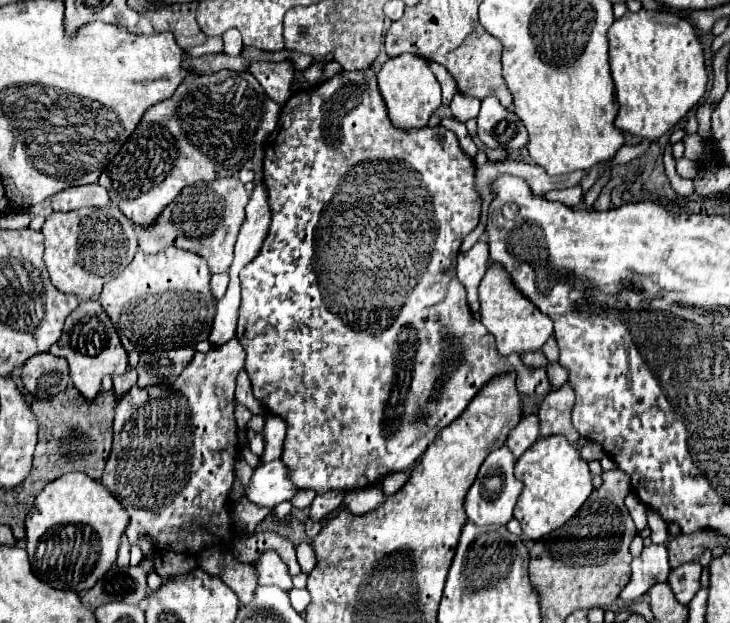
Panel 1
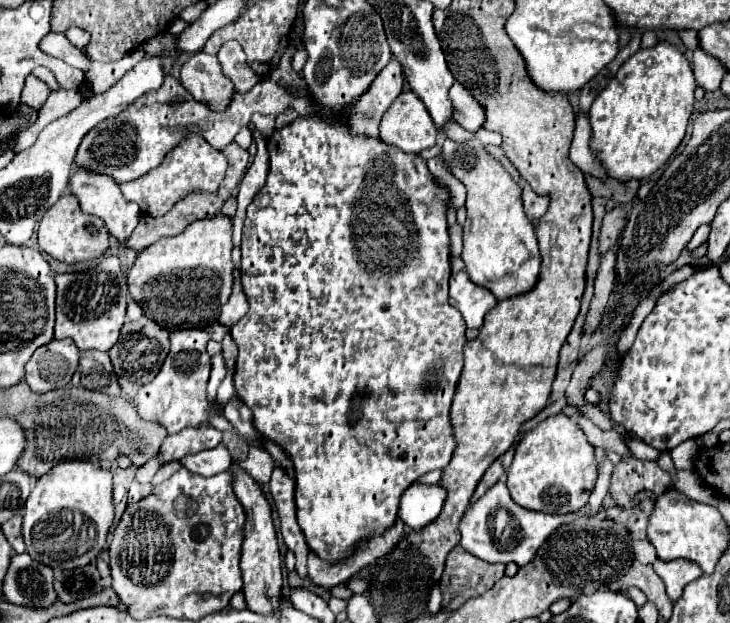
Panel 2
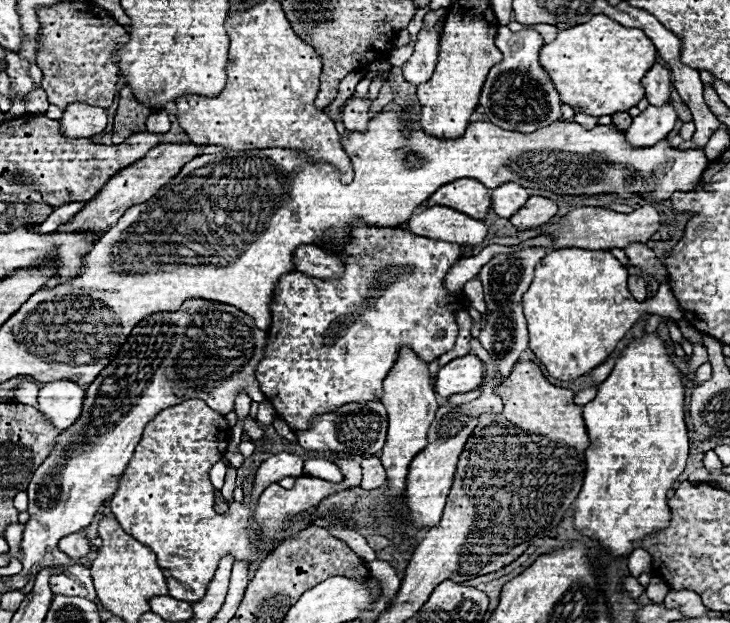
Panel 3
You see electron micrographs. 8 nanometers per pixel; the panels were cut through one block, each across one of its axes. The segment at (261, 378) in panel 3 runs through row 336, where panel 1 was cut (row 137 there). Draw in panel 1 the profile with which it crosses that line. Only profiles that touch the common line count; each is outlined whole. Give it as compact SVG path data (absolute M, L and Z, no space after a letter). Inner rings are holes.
M368 68L368 70L354 70L354 72L348 72L348 70L342 70L338 72L336 76L316 84L316 86L310 86L310 88L304 88L304 90L298 90L294 92L284 104L282 104L282 110L280 110L280 118L278 118L278 126L276 130L266 138L264 142L264 186L266 186L266 192L268 192L268 206L270 206L270 214L272 214L272 222L270 222L270 230L268 230L268 236L264 240L264 246L260 250L260 254L248 264L242 268L240 272L240 286L242 286L242 304L240 304L240 316L238 316L236 338L238 342L244 346L246 350L246 372L252 380L252 392L256 396L256 400L266 408L266 412L274 414L274 416L280 416L284 422L286 422L286 440L284 440L284 450L282 450L282 456L280 460L284 462L284 466L288 468L288 478L292 480L292 484L298 488L298 490L314 490L316 494L326 494L330 490L342 490L342 492L350 492L350 490L358 490L358 488L368 488L368 486L376 486L380 482L380 478L386 478L388 474L394 474L394 472L400 472L400 470L406 470L410 468L428 448L428 444L442 432L442 428L446 428L450 422L454 422L462 412L464 408L470 404L470 400L478 394L478 390L486 384L486 380L498 376L498 374L504 374L504 372L516 372L518 374L518 392L522 392L524 396L542 396L542 394L548 394L552 388L548 384L548 376L546 376L546 370L542 368L528 368L522 364L520 360L520 354L512 354L512 356L502 356L496 348L496 340L490 332L486 332L486 328L482 326L480 320L476 320L468 308L468 302L466 302L466 288L462 286L462 282L456 278L456 256L458 256L458 250L460 250L460 244L462 240L476 228L478 224L478 216L480 216L480 198L478 194L474 192L474 162L462 152L458 140L456 140L456 134L446 130L444 126L436 126L436 128L420 128L420 130L398 130L396 126L392 126L390 118L388 118L388 110L386 110L386 104L382 100L382 94L380 94L380 88L378 88L378 78L376 78L376 70L374 68ZM414 222L420 222L420 230L414 228Z

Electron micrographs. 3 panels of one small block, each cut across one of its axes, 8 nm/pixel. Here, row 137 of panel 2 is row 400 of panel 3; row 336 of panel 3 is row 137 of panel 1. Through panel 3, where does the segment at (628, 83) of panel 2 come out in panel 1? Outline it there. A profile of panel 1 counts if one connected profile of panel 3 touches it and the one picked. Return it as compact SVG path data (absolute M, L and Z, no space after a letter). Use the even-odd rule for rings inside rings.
M628 12L608 32L610 70L620 112L616 128L644 140L656 140L672 130L706 92L708 72L702 44L684 18L668 12Z

